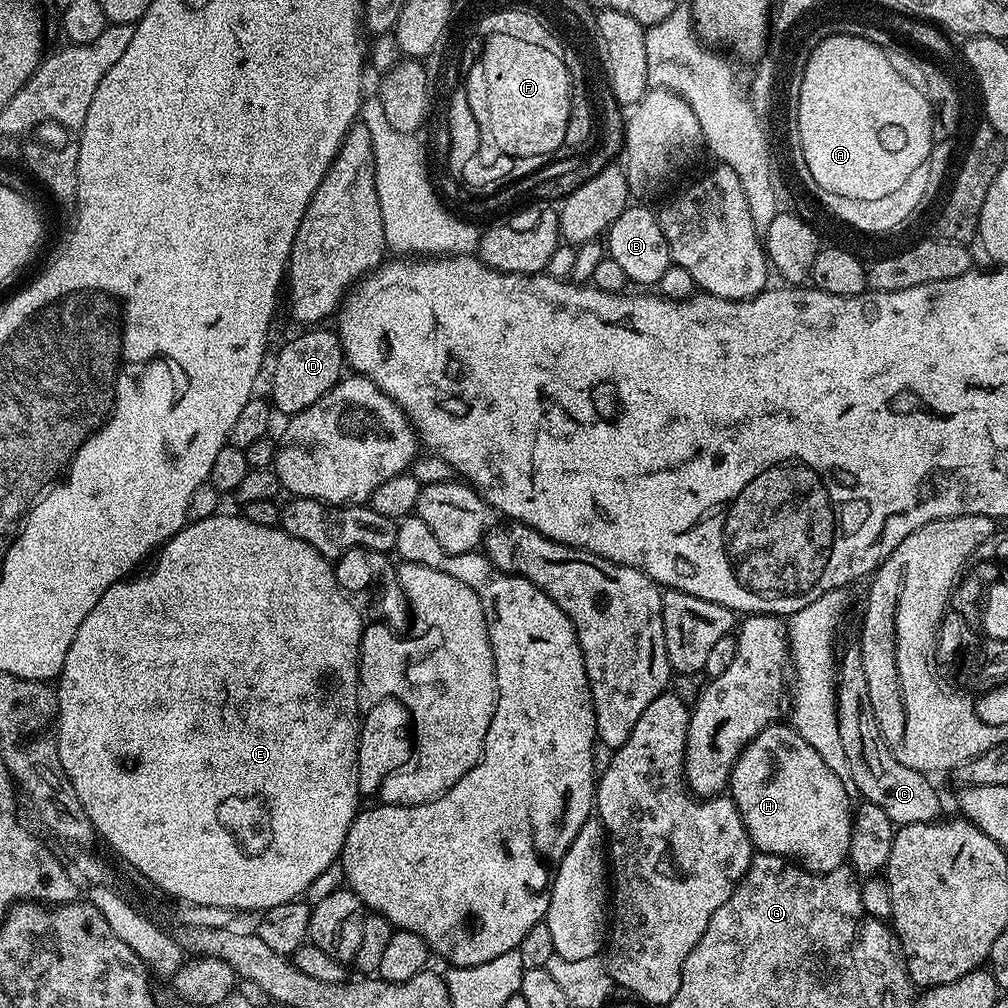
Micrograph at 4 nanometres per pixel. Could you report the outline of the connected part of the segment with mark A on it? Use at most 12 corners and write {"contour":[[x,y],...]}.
{"contour":[[866,38],[806,62],[794,130],[821,193],[898,190],[928,98]]}

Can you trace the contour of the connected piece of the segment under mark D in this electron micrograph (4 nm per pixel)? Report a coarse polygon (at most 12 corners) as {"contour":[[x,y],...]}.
{"contour":[[312,326],[281,346],[271,403],[288,418],[342,379],[339,335]]}

